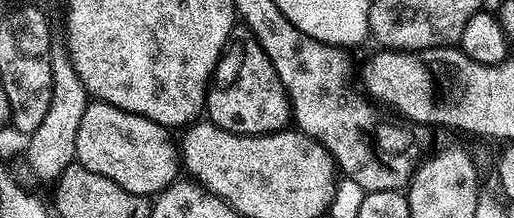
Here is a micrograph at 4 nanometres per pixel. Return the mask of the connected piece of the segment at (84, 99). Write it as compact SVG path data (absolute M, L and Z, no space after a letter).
M63 38L52 39L51 49L49 50L49 62L51 63L51 73L53 74L53 98L49 102L49 114L45 114L45 118L41 121L41 126L37 126L37 130L29 133L31 140L27 144L27 152L25 158L35 173L39 175L40 181L54 182L59 179L59 175L66 170L71 164L76 163L75 147L77 146L77 126L81 126L81 118L85 115L89 103L89 97L85 86L81 82L81 78L77 74L77 70L73 66L73 58L67 49L67 41Z

